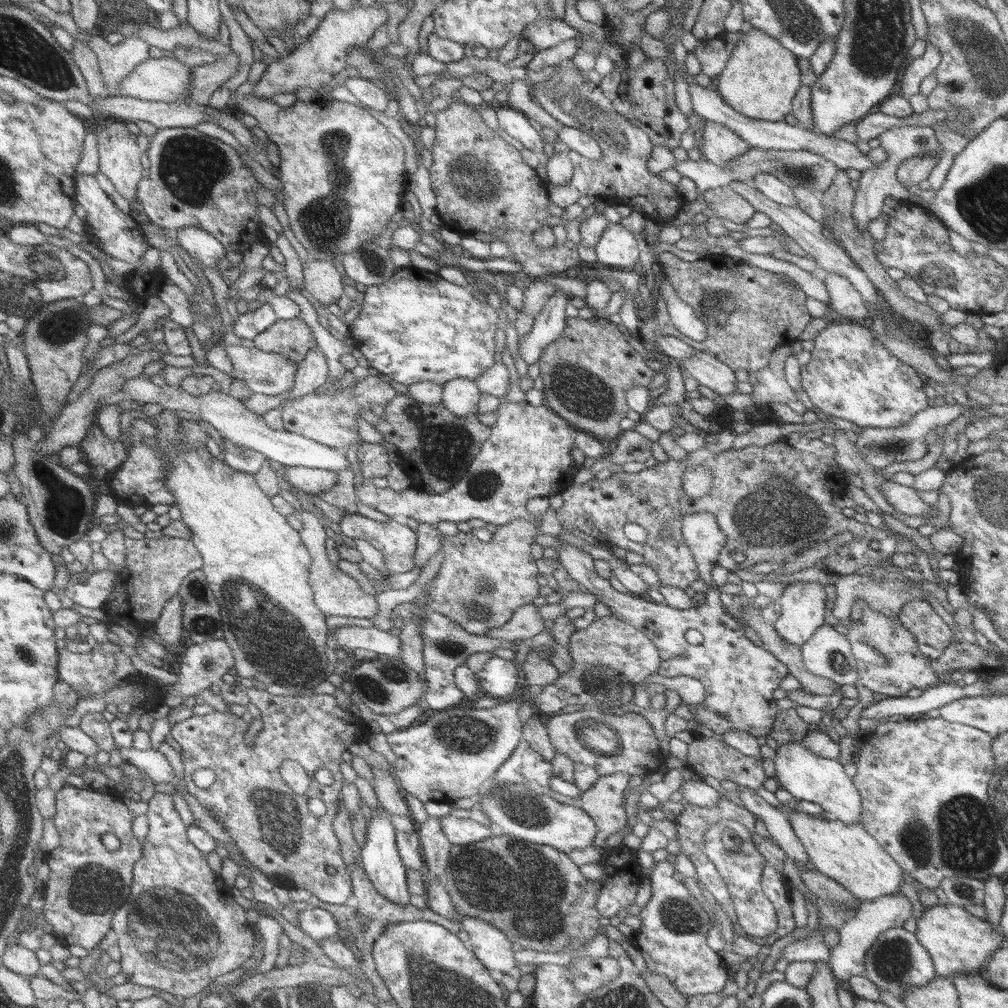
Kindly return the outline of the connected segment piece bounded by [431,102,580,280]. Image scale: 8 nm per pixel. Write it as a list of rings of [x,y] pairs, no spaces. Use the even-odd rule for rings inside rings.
[[[466,102],[450,103],[450,106],[447,109],[437,112],[436,118],[437,127],[435,129],[437,137],[433,145],[433,157],[435,161],[433,163],[433,166],[431,167],[431,176],[433,188],[438,195],[438,211],[443,225],[458,234],[470,235],[472,233],[482,232],[484,234],[492,236],[494,240],[505,242],[510,250],[507,256],[508,259],[520,262],[522,270],[524,271],[528,279],[530,278],[531,280],[534,280],[536,278],[542,279],[546,276],[553,275],[556,272],[566,271],[567,269],[572,268],[572,266],[580,262],[580,258],[577,253],[578,244],[576,243],[572,243],[567,240],[565,243],[560,244],[557,243],[557,240],[555,240],[555,245],[553,247],[544,249],[538,247],[532,241],[532,234],[534,234],[534,232],[541,229],[542,227],[552,227],[555,220],[553,219],[552,214],[550,214],[549,212],[550,204],[547,192],[547,188],[549,186],[548,183],[537,176],[537,172],[534,172],[534,168],[530,168],[528,164],[524,164],[524,162],[522,162],[522,158],[520,158],[520,152],[518,152],[518,150],[516,150],[514,146],[508,144],[508,142],[505,142],[502,137],[498,136],[498,134],[496,134],[496,131],[489,128],[488,125],[484,123],[484,120],[480,116],[480,113],[476,112],[476,110],[474,110],[474,107]]]

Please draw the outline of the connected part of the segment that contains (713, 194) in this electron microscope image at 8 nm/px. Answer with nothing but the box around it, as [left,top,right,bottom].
[703,187,757,224]

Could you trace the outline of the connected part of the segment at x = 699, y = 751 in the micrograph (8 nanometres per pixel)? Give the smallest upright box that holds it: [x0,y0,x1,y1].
[685,735,767,790]

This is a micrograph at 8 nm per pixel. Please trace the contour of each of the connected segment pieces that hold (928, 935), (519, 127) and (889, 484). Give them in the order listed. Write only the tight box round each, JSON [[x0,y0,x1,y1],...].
[[915,903,1006,979],[496,108,544,155],[881,478,930,517]]

